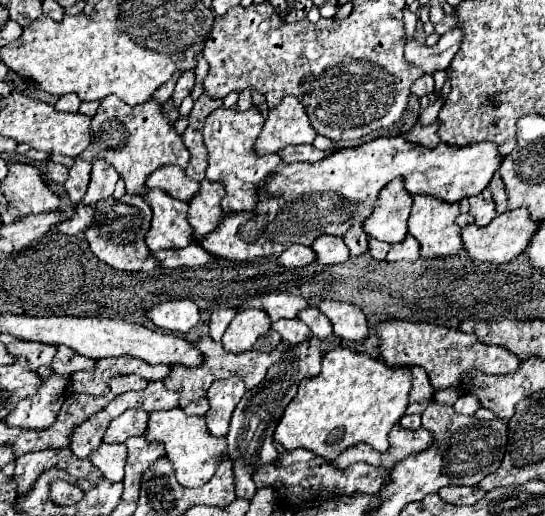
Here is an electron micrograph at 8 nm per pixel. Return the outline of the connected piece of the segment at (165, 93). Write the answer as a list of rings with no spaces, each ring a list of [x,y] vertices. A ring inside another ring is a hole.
[[[177,74],[177,76],[173,76],[173,80],[169,82],[169,84],[163,84],[155,94],[153,94],[153,98],[157,98],[159,100],[159,104],[165,104],[169,98],[171,98],[171,94],[173,94],[173,88],[175,88],[175,84],[177,84],[177,80],[179,80],[179,76],[181,74]]]

